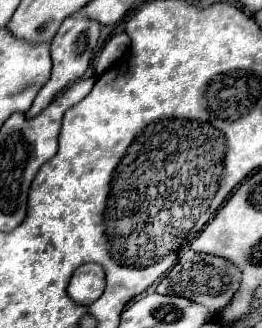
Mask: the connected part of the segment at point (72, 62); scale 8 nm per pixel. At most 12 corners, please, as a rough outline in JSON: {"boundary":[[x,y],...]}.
{"boundary":[[62,22],[52,40],[52,76],[26,118],[38,116],[90,64],[100,24]]}

